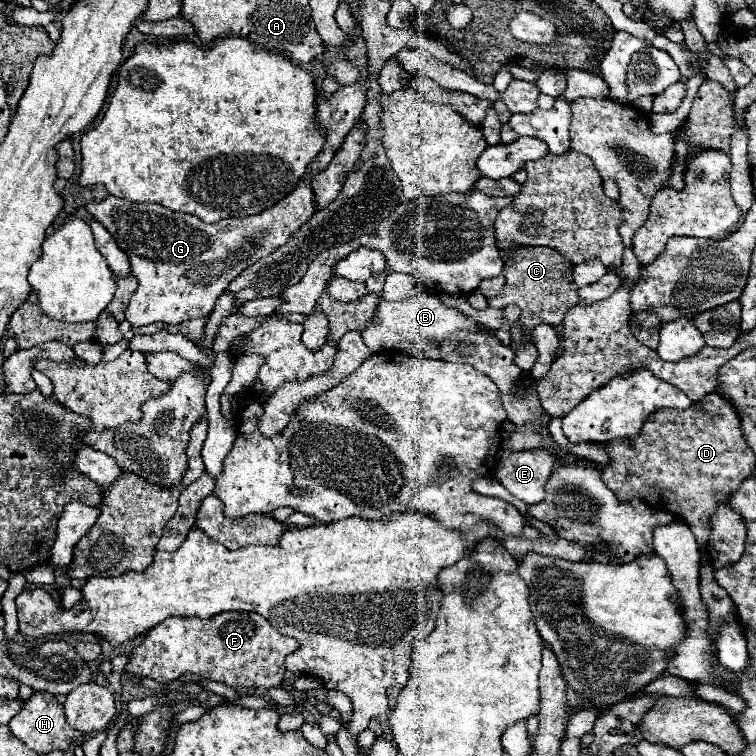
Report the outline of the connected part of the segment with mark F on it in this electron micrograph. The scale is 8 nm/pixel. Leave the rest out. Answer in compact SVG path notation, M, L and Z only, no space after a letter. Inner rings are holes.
M231 610L207 620L173 616L149 630L145 642L133 650L125 670L133 676L149 676L159 684L169 684L181 674L197 674L233 688L271 688L283 680L285 658L297 648L295 638L283 636L261 614Z

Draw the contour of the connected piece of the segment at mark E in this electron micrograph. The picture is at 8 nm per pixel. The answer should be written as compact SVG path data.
M533 448L501 458L495 470L499 482L525 504L535 504L545 496L545 482L555 470L551 448Z

